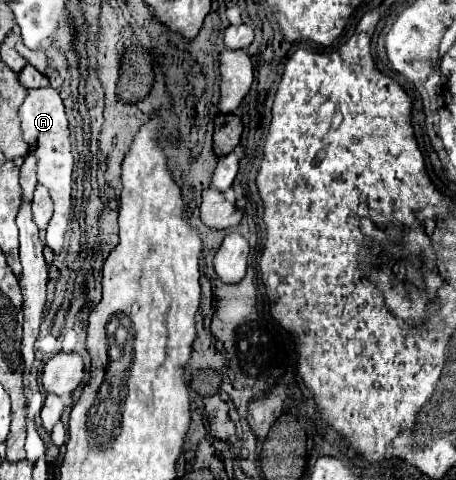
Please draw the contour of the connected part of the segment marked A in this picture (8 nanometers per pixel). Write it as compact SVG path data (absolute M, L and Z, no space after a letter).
M53 87L45 89L31 89L25 103L19 109L19 119L23 127L23 139L31 143L29 153L33 153L39 159L37 179L49 187L49 193L55 201L53 217L47 225L47 247L55 255L59 255L65 247L65 237L71 223L71 173L73 173L73 153L71 153L71 137L69 137L69 125L65 115L65 105L59 97L59 93Z

